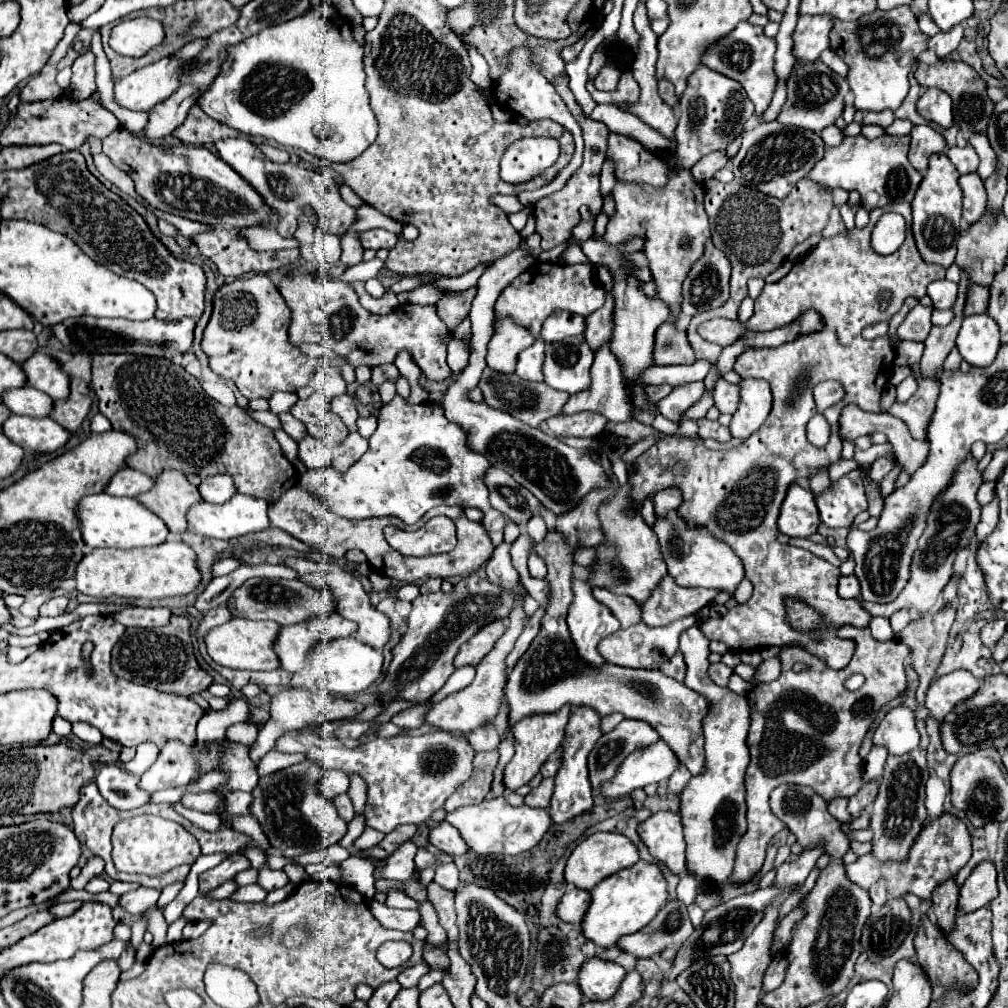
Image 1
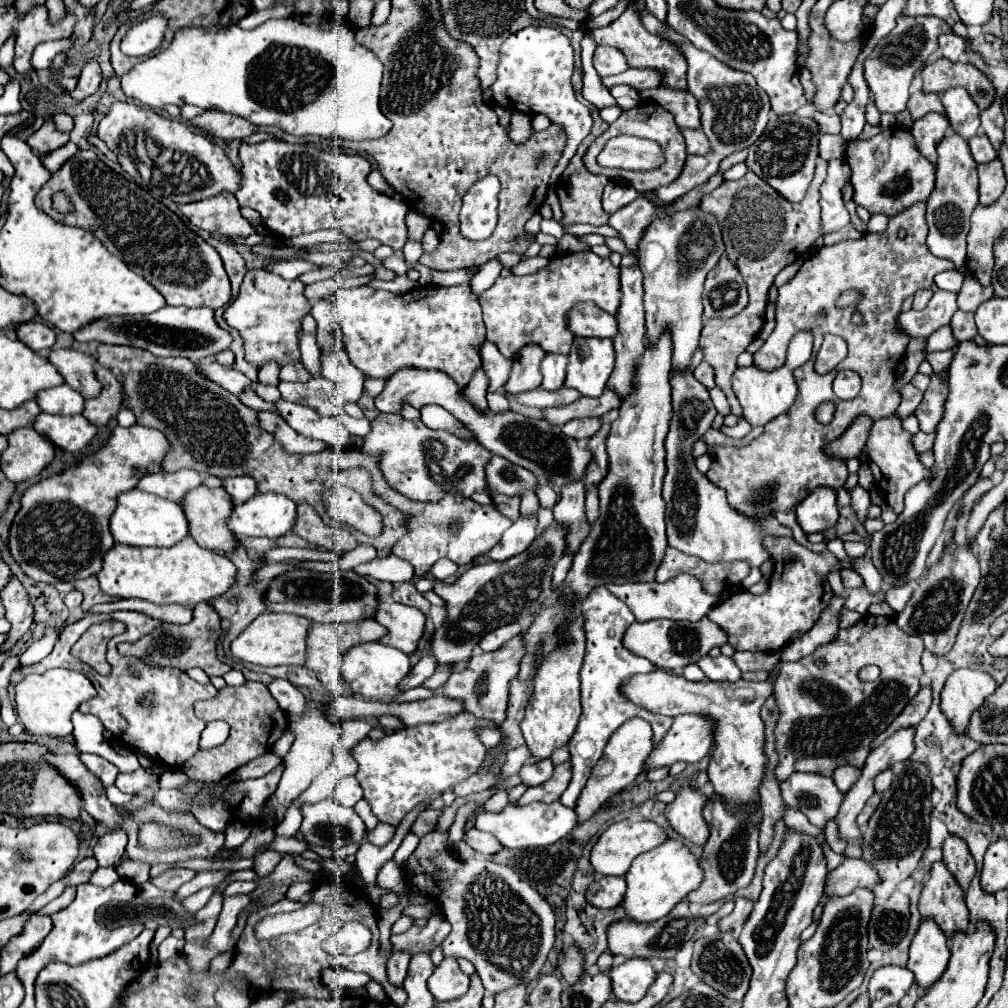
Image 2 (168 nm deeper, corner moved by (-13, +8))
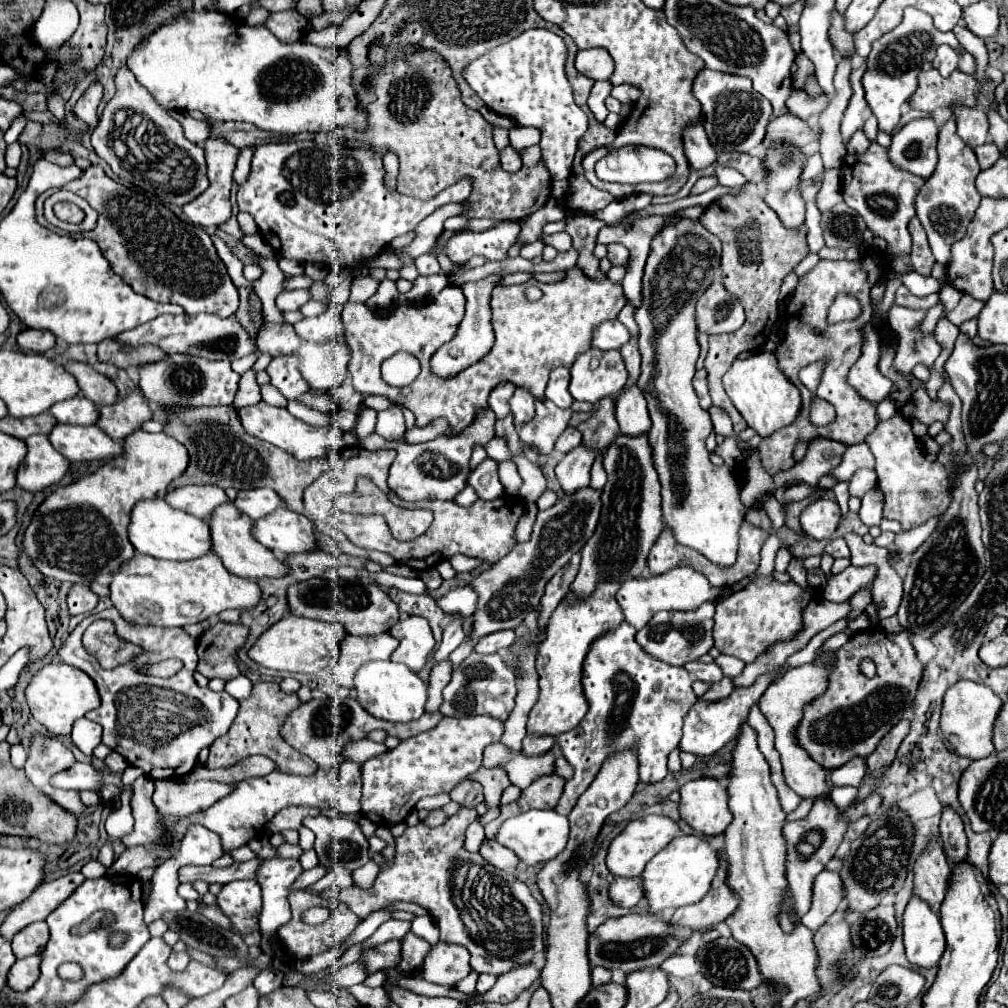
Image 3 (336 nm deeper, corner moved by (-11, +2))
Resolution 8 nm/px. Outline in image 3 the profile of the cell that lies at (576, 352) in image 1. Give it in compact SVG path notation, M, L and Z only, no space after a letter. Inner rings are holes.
M590 348L580 354L570 372L570 394L576 400L586 402L600 402L602 398L620 392L628 380L624 358L618 350L602 352Z

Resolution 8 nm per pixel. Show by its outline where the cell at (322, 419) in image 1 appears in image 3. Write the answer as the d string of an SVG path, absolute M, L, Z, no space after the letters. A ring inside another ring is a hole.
M306 392L306 394L302 394L298 400L300 400L300 402L304 402L304 404L308 404L310 408L316 408L316 410L324 412L324 414L332 414L332 412L334 412L334 408L336 408L336 402L334 402L328 394L316 396L316 394Z

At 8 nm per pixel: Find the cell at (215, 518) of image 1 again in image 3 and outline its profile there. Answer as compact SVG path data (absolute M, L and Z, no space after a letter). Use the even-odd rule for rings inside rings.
M280 506L276 514L268 514L254 522L254 538L270 550L284 554L300 554L316 550L314 524L306 516Z

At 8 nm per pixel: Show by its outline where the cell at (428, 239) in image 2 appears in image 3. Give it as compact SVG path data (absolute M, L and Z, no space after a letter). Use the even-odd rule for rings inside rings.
M424 254L424 256L416 258L414 264L416 264L416 270L420 274L438 274L440 272L440 264L432 254Z

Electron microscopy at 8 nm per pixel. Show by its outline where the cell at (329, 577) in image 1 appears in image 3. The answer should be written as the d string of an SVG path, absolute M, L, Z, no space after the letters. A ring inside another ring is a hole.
M402 618L390 634L400 642L396 652L392 654L394 662L408 666L414 672L420 672L428 660L428 654L434 648L434 636L430 624L424 618Z

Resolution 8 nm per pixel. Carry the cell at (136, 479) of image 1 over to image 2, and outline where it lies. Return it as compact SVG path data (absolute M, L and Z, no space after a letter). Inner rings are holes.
M178 470L178 472L156 472L146 474L138 480L138 490L152 492L156 496L168 498L172 502L178 502L188 490L202 484L202 478L194 470Z

